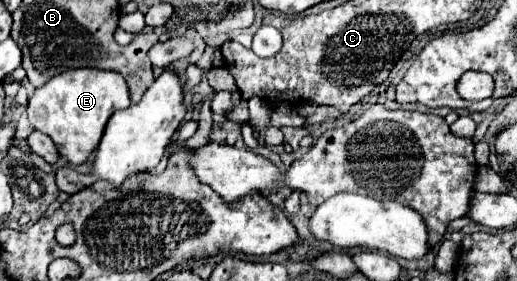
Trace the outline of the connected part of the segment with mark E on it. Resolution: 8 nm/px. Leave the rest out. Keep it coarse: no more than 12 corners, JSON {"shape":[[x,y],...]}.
{"shape":[[77,68],[29,98],[35,130],[83,164],[129,106],[119,72]]}

